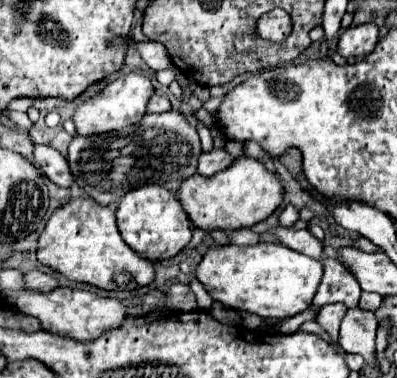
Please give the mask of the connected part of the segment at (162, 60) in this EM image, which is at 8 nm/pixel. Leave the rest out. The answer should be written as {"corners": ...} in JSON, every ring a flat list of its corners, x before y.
{"corners":[[130,38,125,42,126,45,135,46,137,50,139,50,139,54,141,54,141,58,147,62,147,66,151,68,151,70,165,70,165,68,169,68,171,66,171,58,169,58,169,54,167,54,167,50,161,46,161,44,157,44,157,42,134,42]]}

